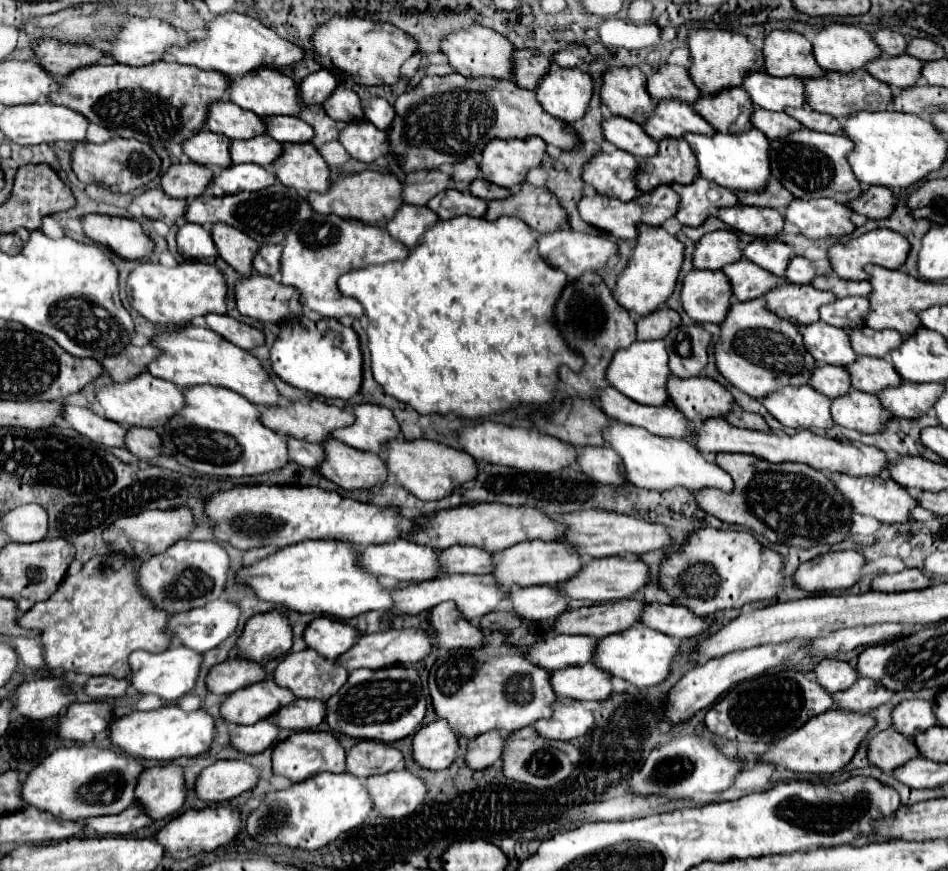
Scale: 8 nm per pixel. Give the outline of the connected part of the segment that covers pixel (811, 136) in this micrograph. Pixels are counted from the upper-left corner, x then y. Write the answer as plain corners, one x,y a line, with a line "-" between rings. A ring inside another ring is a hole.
802,127
798,131
792,131
788,137
770,141
770,171
772,177
776,177
794,197
832,197
838,203
848,203
862,191
846,161
850,149
852,143
844,139
844,135
820,133

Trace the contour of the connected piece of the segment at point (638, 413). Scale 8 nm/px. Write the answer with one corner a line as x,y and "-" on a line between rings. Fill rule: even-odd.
604,387
596,391
596,399
600,409
610,417
626,425
638,425
648,429
658,437
676,437
676,439
690,439
690,427
684,415
674,405
660,405
648,407
640,405
614,387

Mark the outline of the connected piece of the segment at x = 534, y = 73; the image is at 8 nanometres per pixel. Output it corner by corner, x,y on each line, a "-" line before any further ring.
523,48
513,51
512,83
522,89
536,87
540,75
550,69
550,57
536,55
533,50

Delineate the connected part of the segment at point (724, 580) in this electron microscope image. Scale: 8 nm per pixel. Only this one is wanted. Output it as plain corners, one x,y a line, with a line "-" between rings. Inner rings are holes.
706,527
704,531
696,531
696,535
692,535
692,539
686,545
682,545
678,553
662,561
660,583
662,589
674,599
674,603
692,609
696,615
714,615
716,611
724,611
724,609
740,609
746,603
776,599
784,589
784,557
758,543
750,533
730,531
730,529
720,531

